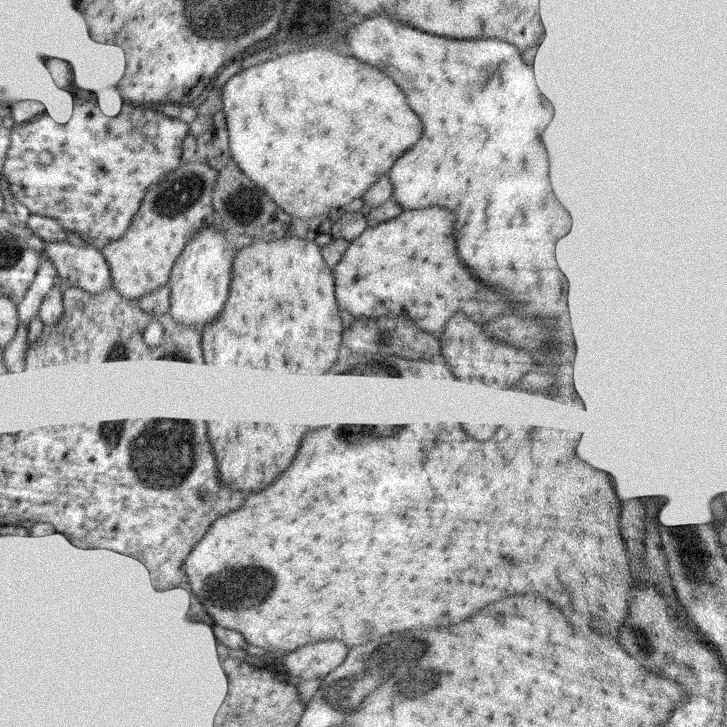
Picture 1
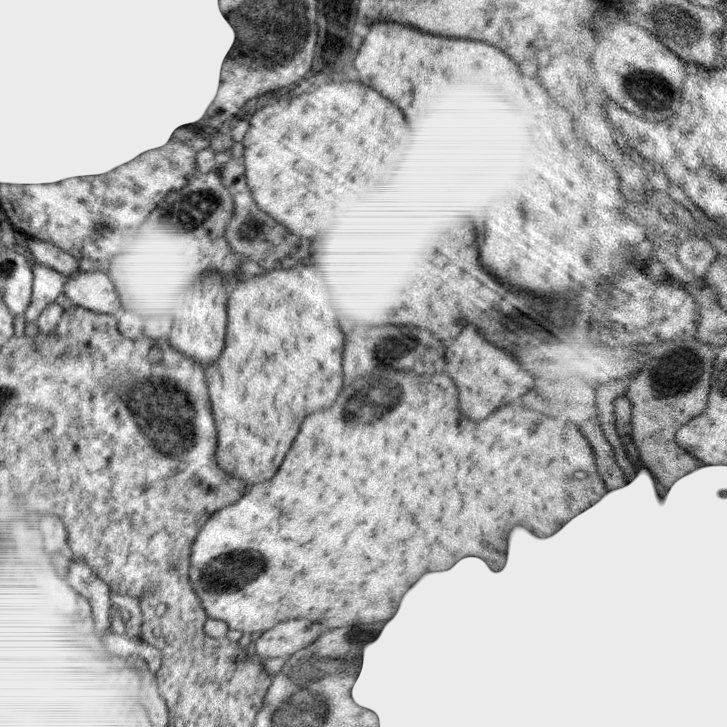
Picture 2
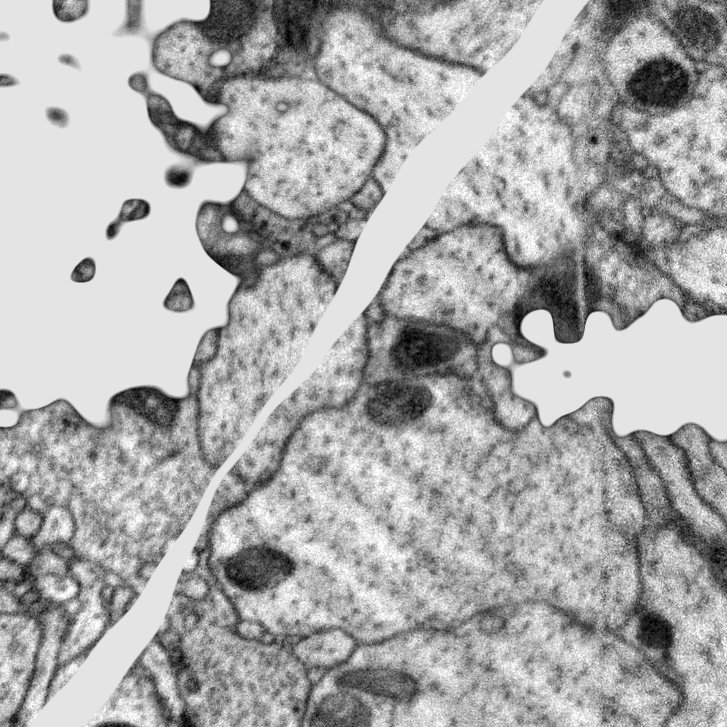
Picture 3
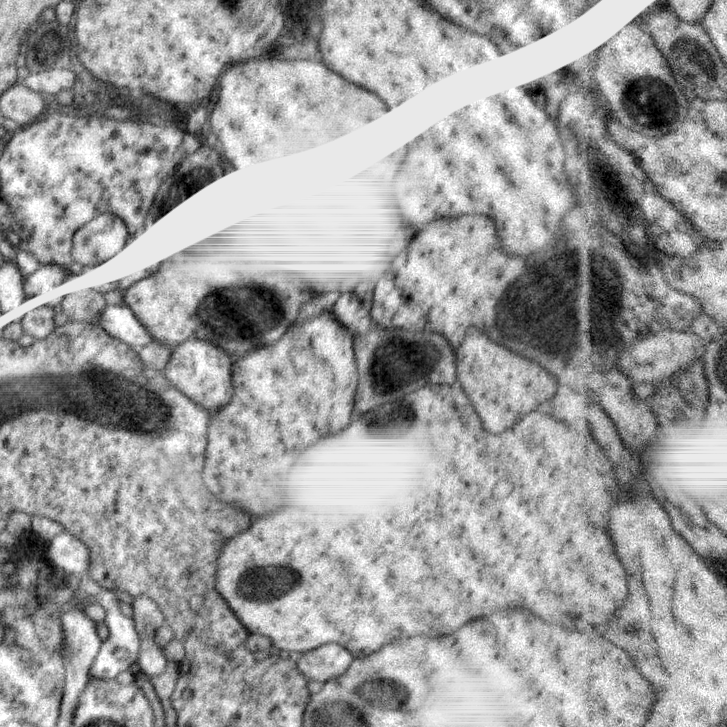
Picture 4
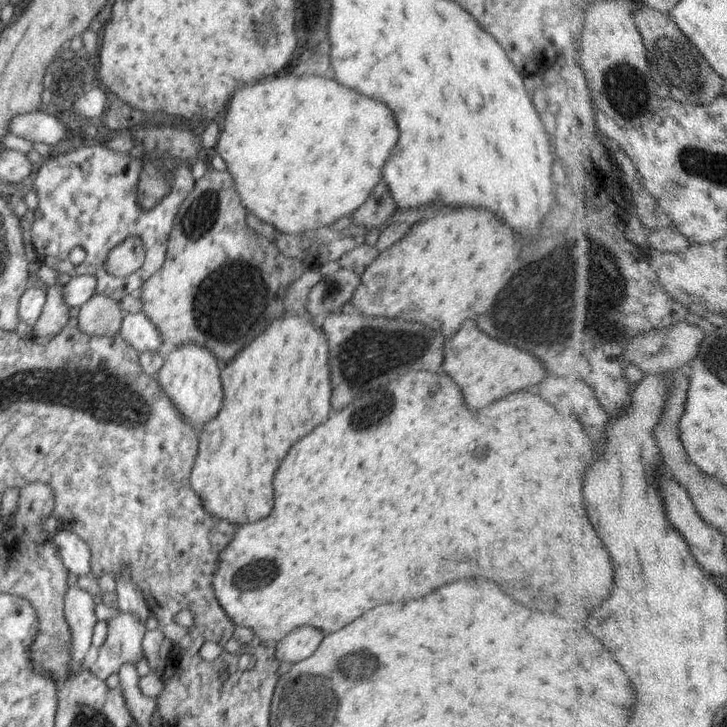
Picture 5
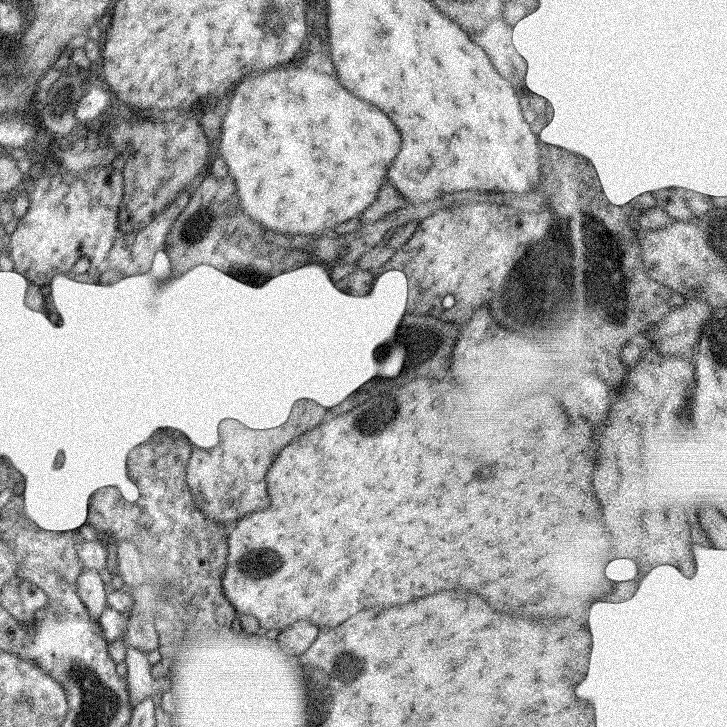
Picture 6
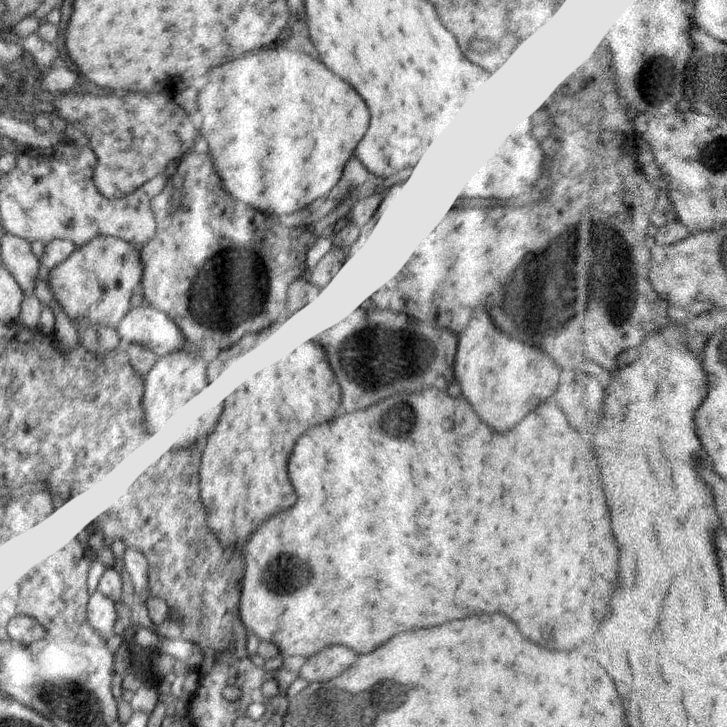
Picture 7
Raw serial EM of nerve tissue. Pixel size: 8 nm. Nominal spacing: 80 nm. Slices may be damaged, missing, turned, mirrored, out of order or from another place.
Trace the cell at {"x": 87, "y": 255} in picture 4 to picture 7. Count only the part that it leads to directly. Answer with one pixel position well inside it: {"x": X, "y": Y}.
{"x": 96, "y": 286}

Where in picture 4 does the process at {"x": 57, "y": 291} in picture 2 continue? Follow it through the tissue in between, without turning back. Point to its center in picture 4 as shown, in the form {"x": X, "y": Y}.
{"x": 48, "y": 282}

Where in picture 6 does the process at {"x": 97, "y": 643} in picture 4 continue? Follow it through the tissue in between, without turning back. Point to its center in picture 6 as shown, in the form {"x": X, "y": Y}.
{"x": 92, "y": 590}

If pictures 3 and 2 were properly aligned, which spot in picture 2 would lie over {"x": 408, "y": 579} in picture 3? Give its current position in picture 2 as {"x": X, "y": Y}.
{"x": 386, "y": 565}

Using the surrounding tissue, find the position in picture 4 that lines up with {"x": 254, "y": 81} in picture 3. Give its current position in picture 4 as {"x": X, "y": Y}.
{"x": 260, "y": 68}

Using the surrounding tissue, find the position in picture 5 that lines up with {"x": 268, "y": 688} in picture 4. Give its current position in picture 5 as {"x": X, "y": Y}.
{"x": 245, "y": 678}

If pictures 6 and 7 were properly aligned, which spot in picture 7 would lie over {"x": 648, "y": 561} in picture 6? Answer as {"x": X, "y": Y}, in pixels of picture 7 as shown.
{"x": 649, "y": 583}

